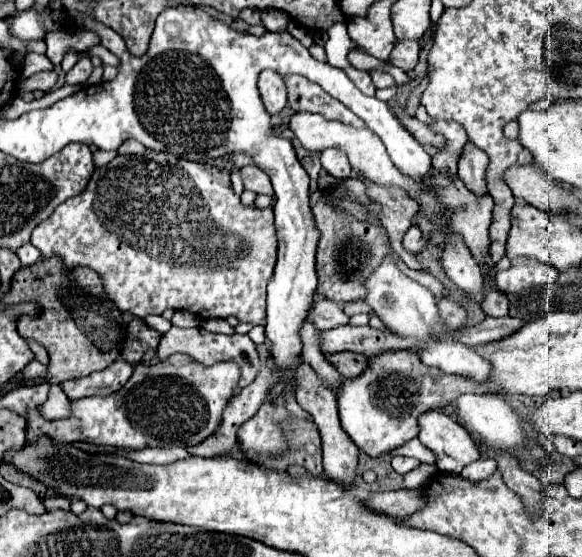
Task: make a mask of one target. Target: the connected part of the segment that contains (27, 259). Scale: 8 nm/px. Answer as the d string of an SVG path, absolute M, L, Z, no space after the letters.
M27 243L25 247L21 247L21 249L17 251L17 257L21 259L21 265L23 265L23 267L31 267L31 265L39 263L41 253L37 253L37 249L33 249L31 243Z

